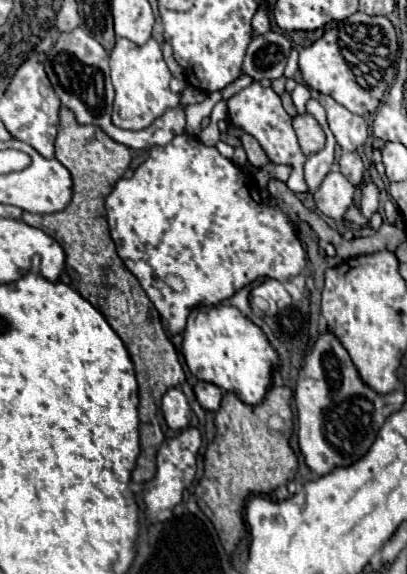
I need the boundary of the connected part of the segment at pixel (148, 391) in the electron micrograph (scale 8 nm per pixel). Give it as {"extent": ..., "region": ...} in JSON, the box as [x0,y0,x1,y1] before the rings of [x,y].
{"extent":[23,108,185,482],"region":[[[69,108],[59,110],[59,134],[55,140],[55,158],[71,172],[73,178],[73,200],[69,206],[55,214],[29,214],[23,212],[23,222],[35,226],[55,238],[67,256],[67,266],[71,266],[79,274],[79,292],[85,300],[89,300],[111,324],[111,328],[119,334],[127,352],[135,364],[135,374],[139,382],[139,420],[141,420],[141,456],[131,474],[133,482],[149,482],[155,476],[155,454],[157,444],[161,444],[161,398],[169,388],[175,388],[185,382],[185,372],[181,368],[177,350],[173,342],[167,338],[161,316],[147,298],[145,290],[137,282],[137,278],[125,268],[121,258],[117,256],[115,244],[109,236],[107,218],[105,218],[105,198],[115,188],[117,180],[125,174],[131,162],[129,148],[117,144],[105,132],[93,126],[81,126],[75,122],[75,116]]]}

